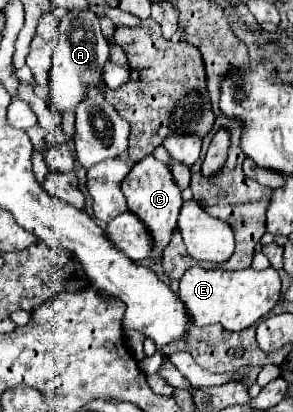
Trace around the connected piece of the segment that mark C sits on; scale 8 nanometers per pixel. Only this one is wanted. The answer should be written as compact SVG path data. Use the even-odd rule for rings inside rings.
M146 156L144 160L136 162L134 168L130 170L130 174L124 178L122 192L126 196L128 210L132 214L136 214L144 222L144 226L150 230L150 236L152 236L152 242L154 242L152 252L156 256L160 256L164 246L168 246L172 232L176 230L176 220L178 220L180 208L184 204L182 192L174 184L170 168L164 162L158 162L154 156Z

